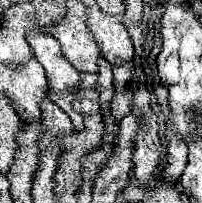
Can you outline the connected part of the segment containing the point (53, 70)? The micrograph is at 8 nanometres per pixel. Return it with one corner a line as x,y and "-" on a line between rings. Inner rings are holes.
27,31
27,41
47,73
47,93
51,93
51,101
71,117
75,129
83,129
83,117
71,109
71,103
77,97
75,89
79,83
79,71
75,71
75,67
63,57
61,45
51,35

